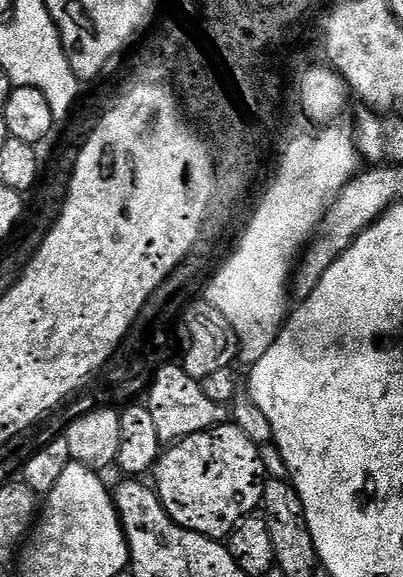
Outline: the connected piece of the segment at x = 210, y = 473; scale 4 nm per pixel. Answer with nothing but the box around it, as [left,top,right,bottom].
[154,422,262,538]

